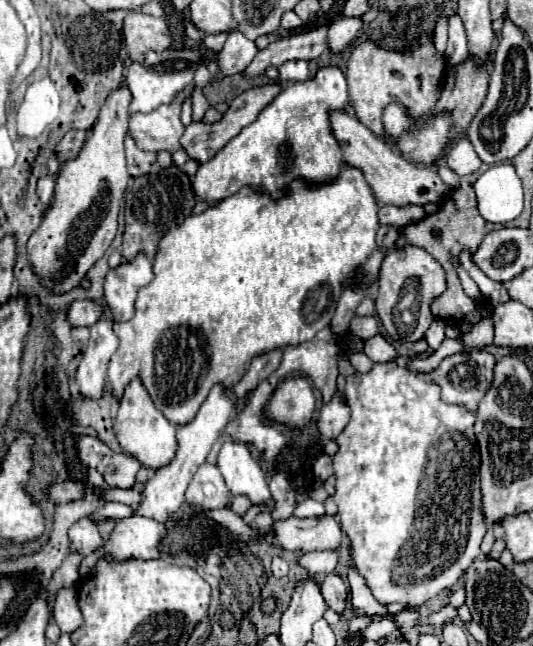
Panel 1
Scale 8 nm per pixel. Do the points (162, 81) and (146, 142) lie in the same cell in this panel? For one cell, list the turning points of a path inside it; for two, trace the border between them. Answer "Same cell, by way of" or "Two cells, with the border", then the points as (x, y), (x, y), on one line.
Two cells, with the border (131, 113), (151, 113), (152, 111), (155, 111), (158, 107), (160, 107), (160, 105), (170, 104), (185, 88), (187, 88), (189, 84), (194, 83)

